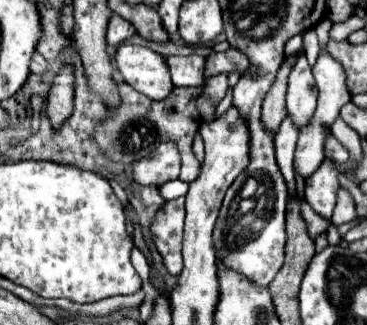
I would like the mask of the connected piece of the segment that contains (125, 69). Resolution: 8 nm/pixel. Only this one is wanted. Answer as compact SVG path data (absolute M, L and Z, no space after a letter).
M122 44L114 60L124 82L140 94L152 100L162 100L172 92L174 84L168 66L154 50L138 44Z

